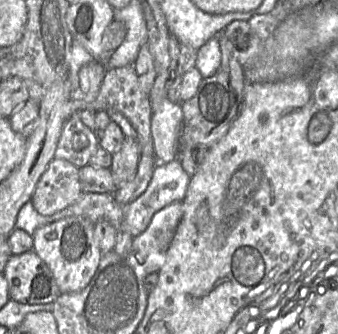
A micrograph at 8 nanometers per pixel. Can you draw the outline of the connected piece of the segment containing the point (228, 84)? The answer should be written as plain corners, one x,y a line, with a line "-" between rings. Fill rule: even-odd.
223,31
217,35
222,53
221,65
216,74
203,78
195,95
182,102
183,123
179,137
179,154
198,145
212,146
229,131
240,112
245,85
242,66
232,54
232,44

